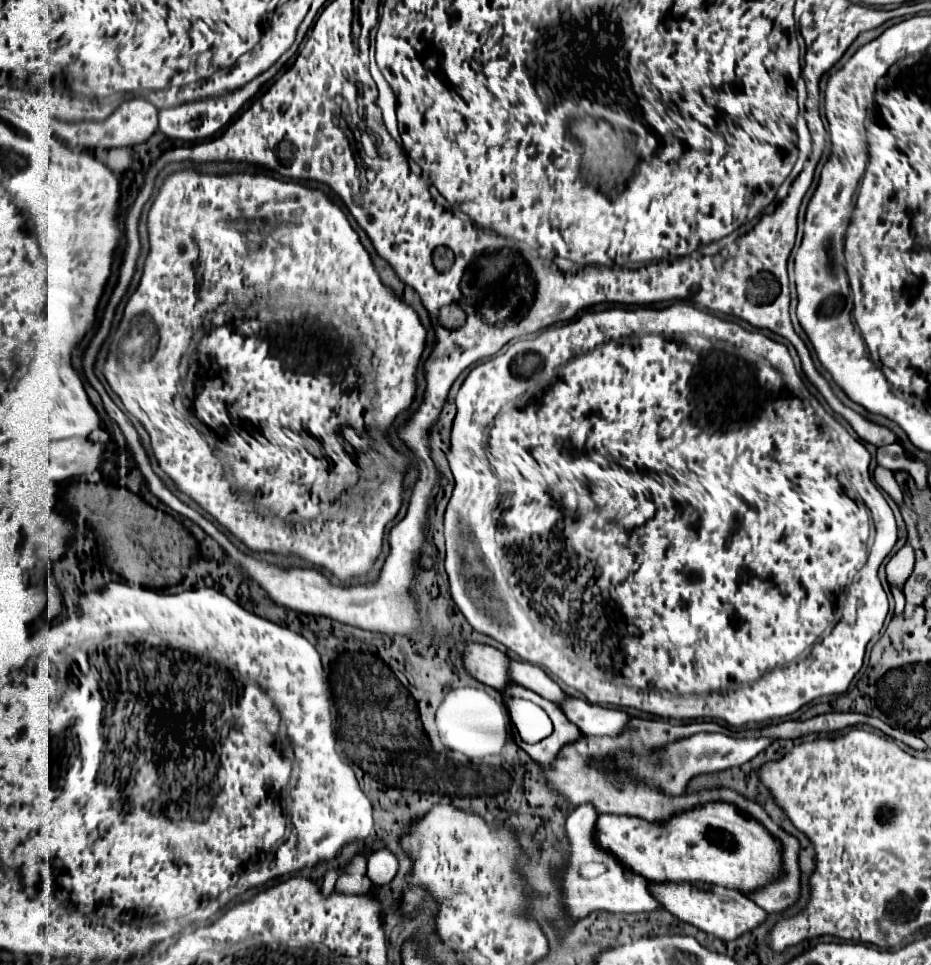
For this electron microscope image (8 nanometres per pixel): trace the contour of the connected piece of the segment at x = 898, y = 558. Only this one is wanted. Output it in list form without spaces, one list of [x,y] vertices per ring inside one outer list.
[[[906,544],[890,558],[890,562],[886,566],[888,582],[902,586],[908,580],[908,576],[912,574],[912,568],[914,568],[914,550],[910,544]]]

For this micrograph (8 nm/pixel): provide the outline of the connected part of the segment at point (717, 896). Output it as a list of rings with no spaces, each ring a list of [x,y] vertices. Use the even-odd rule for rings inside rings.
[[[652,882],[652,894],[660,900],[660,904],[678,916],[680,920],[724,940],[730,942],[736,936],[742,936],[744,932],[752,932],[760,924],[768,920],[768,912],[762,910],[754,900],[748,896],[734,892],[734,890],[724,890],[718,886],[706,886],[700,882],[694,884],[674,884],[674,882]]]

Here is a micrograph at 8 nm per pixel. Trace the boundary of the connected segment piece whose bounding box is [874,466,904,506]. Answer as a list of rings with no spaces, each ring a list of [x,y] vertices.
[[[877,466],[876,470],[874,470],[874,480],[876,480],[876,484],[878,484],[898,506],[904,502],[902,490],[900,490],[898,482],[894,480],[894,472],[892,472],[892,470],[886,470],[886,468]]]

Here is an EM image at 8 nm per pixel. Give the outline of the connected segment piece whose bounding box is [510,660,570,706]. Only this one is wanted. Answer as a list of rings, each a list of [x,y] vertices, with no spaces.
[[[514,660],[510,664],[510,672],[512,672],[512,680],[516,680],[516,684],[540,694],[542,698],[546,700],[552,700],[554,704],[562,706],[570,696],[566,692],[562,692],[558,688],[558,684],[538,666],[532,666],[532,664],[524,664],[524,662],[518,662]]]

